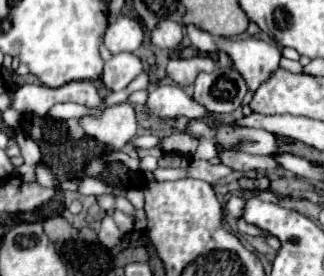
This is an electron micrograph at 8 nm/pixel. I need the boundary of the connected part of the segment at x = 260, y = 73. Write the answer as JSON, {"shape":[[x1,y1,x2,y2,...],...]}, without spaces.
{"shape":[[218,38,216,44,220,50,228,52,228,56,232,58,234,66,244,76,244,80,252,92,280,68,282,50,266,40]]}

